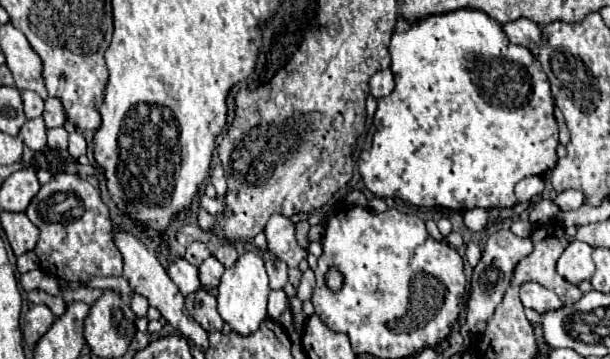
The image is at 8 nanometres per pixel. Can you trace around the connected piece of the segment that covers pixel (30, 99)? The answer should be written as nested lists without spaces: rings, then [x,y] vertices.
[[[21,91],[21,99],[25,105],[25,117],[35,119],[43,113],[43,99],[35,91]]]

